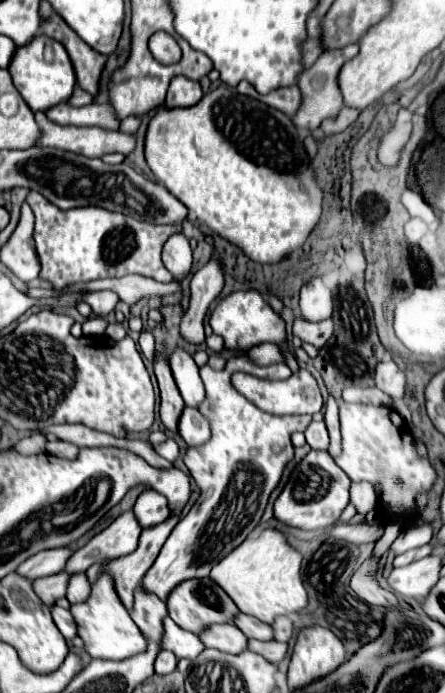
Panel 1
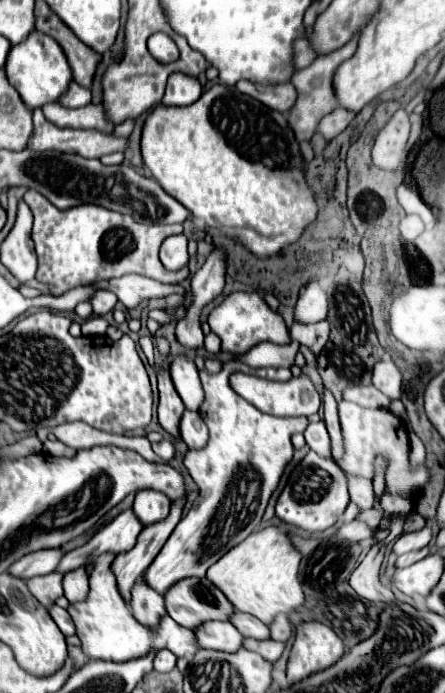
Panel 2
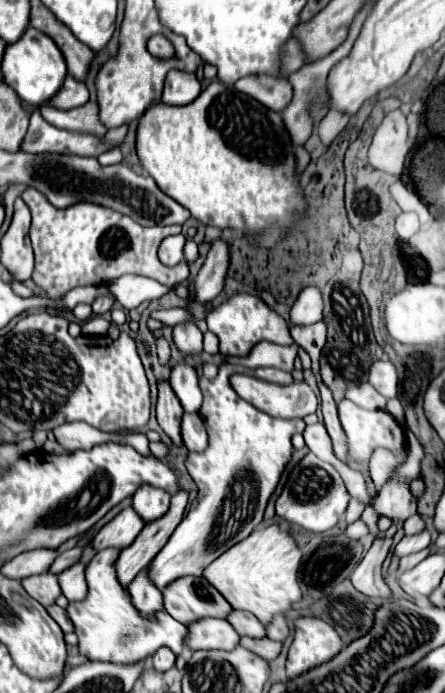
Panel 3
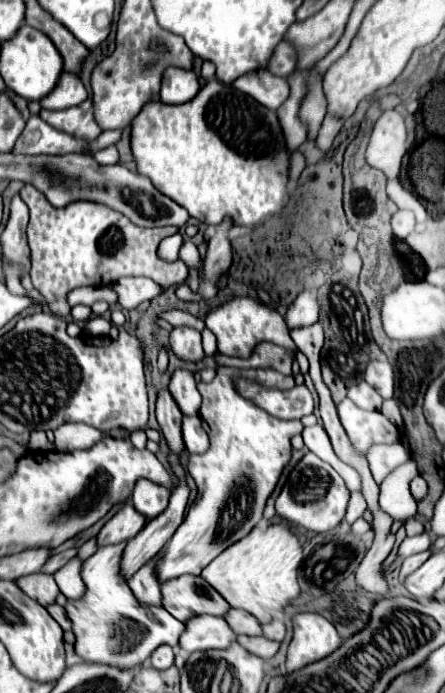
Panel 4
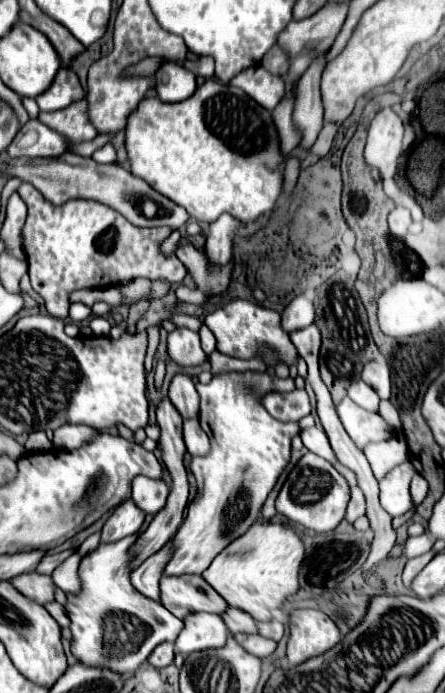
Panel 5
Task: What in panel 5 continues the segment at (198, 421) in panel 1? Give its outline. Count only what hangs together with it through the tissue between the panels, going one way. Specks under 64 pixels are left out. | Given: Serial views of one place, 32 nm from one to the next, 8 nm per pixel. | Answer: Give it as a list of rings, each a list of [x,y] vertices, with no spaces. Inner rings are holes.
[[[186,420],[184,422],[184,442],[192,456],[206,456],[210,448],[210,440],[206,432],[200,428],[198,420]]]

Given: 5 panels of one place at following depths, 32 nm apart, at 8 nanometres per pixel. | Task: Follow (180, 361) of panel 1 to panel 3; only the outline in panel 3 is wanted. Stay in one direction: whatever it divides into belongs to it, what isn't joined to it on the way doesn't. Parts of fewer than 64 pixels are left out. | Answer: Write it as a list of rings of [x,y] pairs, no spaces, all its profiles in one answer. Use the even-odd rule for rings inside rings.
[[[178,364],[174,366],[170,374],[170,386],[176,398],[180,400],[184,412],[198,412],[202,404],[202,392],[198,388],[198,376],[196,370],[188,364]]]

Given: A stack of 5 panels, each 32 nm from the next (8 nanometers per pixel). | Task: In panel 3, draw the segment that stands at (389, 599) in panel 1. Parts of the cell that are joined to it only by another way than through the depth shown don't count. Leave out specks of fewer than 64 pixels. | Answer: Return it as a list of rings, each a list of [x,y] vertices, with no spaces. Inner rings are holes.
[[[376,536],[376,540],[374,540],[372,548],[366,552],[362,564],[352,574],[352,584],[356,586],[358,592],[380,598],[380,600],[392,598],[390,588],[382,578],[382,562],[388,556],[392,544],[394,544],[392,538]]]

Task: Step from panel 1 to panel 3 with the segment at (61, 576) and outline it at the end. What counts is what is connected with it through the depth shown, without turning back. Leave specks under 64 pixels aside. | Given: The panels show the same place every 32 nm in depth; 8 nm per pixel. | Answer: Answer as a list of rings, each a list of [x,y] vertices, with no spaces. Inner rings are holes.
[[[40,574],[40,576],[28,576],[22,582],[22,588],[34,598],[38,600],[42,606],[50,606],[56,602],[56,598],[62,594],[60,586],[58,586],[58,578],[54,574]]]

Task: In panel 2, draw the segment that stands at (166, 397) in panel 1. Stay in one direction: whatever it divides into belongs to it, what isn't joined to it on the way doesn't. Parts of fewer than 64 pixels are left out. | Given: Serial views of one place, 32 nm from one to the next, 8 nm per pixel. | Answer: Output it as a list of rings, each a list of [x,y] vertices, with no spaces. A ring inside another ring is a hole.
[[[158,372],[158,392],[160,392],[158,422],[170,436],[180,438],[178,426],[180,426],[180,418],[184,412],[184,404],[180,400],[178,392],[174,390],[168,372]]]

